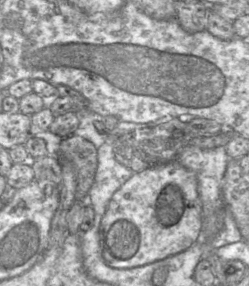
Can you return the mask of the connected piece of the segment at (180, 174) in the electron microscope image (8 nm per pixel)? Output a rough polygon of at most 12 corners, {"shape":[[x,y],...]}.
{"shape":[[178,161],[133,175],[99,227],[106,265],[187,250],[202,228]]}

